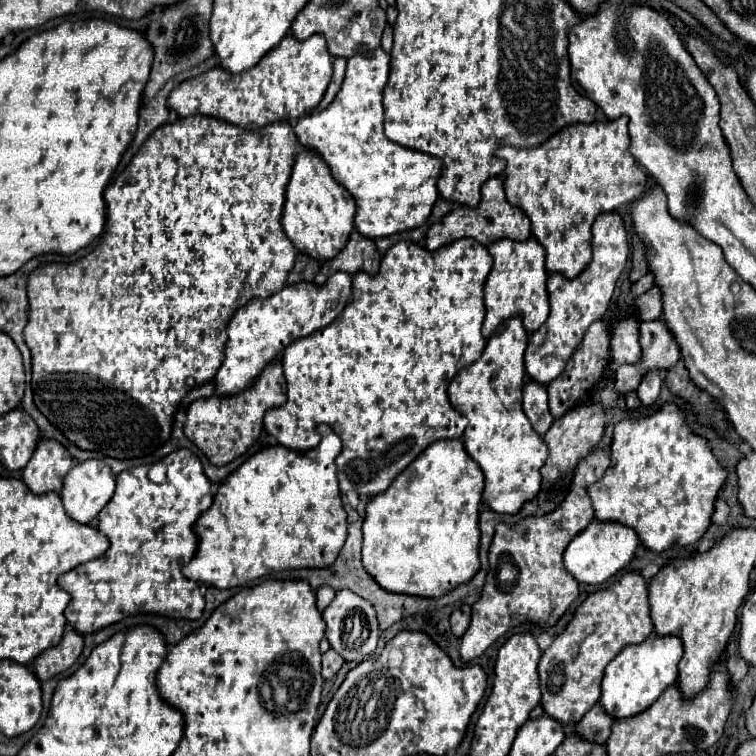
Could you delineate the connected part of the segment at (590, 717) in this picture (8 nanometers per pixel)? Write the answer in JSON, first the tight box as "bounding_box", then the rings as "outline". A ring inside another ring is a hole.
{"bounding_box":[575,705,613,743],"outline":[[[601,705],[591,707],[591,711],[585,713],[585,717],[577,723],[575,731],[585,737],[587,741],[595,741],[595,743],[605,743],[609,733],[611,733],[611,725],[613,721],[603,713]]]}

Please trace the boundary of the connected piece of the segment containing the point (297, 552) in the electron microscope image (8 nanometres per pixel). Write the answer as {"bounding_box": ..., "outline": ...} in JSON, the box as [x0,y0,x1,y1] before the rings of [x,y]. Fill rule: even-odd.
{"bounding_box":[183,425,347,589],"outline":[[[319,425],[321,443],[315,449],[295,451],[283,445],[265,447],[253,453],[239,469],[235,469],[213,494],[213,505],[195,523],[199,535],[199,551],[183,567],[187,579],[229,589],[271,571],[299,567],[327,567],[335,561],[347,537],[347,513],[343,509],[341,491],[337,485],[335,457],[341,453],[341,439],[329,425]]]}

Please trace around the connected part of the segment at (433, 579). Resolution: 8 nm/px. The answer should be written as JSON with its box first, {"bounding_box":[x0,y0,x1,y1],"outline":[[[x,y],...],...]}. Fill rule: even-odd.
{"bounding_box":[363,439,483,597],"outline":[[[461,439],[435,441],[395,481],[387,493],[379,493],[365,507],[363,567],[391,593],[441,597],[459,583],[467,583],[479,571],[479,507],[483,499],[483,471],[467,455]]]}

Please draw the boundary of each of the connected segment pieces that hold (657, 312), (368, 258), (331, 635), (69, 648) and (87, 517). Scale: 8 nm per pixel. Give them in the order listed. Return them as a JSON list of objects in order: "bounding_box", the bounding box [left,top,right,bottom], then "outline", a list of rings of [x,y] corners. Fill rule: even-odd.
[{"bounding_box":[635,285,663,321],"outline":[[[653,285],[647,293],[643,293],[641,297],[637,297],[635,301],[635,309],[637,309],[637,317],[641,321],[653,321],[653,319],[659,319],[661,317],[661,305],[663,305],[663,299],[661,299],[661,289],[657,289],[657,285]]]},{"bounding_box":[327,231,381,275],"outline":[[[353,231],[343,251],[333,259],[329,259],[327,267],[329,267],[329,273],[347,271],[353,275],[357,271],[365,271],[369,275],[375,275],[379,271],[379,261],[381,261],[381,255],[375,247],[375,241],[363,237],[359,231]]]},{"bounding_box":[323,589,379,661],"outline":[[[339,589],[335,593],[335,599],[331,605],[323,611],[323,619],[327,623],[327,639],[331,647],[345,659],[345,661],[361,661],[369,657],[377,649],[379,641],[379,623],[375,617],[375,609],[369,601],[363,601],[363,597],[351,593],[349,589]]]},{"bounding_box":[33,629,83,681],"outline":[[[67,629],[61,643],[43,651],[35,661],[33,661],[33,671],[41,681],[47,681],[51,677],[55,677],[57,673],[65,671],[67,667],[71,667],[81,651],[83,651],[83,637],[79,637],[79,633],[75,633],[73,629]]]},{"bounding_box":[61,459,115,523],"outline":[[[101,459],[77,463],[63,479],[61,499],[71,519],[89,523],[109,503],[115,491],[115,475]]]}]

